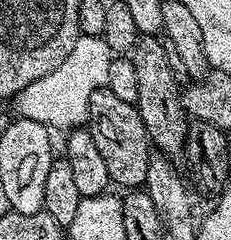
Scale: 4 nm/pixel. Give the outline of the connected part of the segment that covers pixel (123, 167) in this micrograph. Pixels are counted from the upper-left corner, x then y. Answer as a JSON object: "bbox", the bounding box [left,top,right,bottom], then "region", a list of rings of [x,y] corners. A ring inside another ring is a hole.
{"bbox":[88,88,152,187],"region":[[[94,88],[88,94],[90,106],[90,122],[88,129],[92,132],[92,140],[96,140],[96,149],[108,167],[108,176],[115,187],[145,187],[148,176],[148,160],[152,157],[152,143],[144,128],[144,120],[140,116],[137,105],[128,100],[119,100],[116,92],[108,88]]]}

